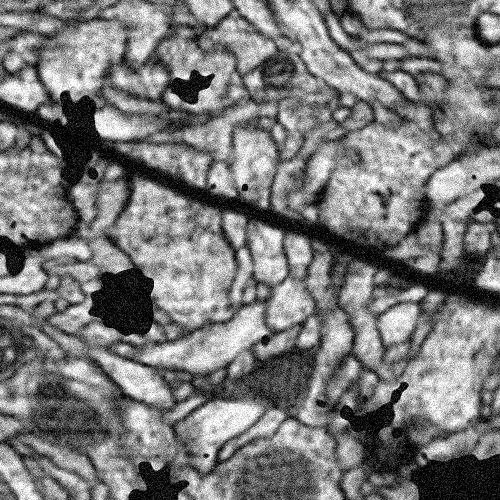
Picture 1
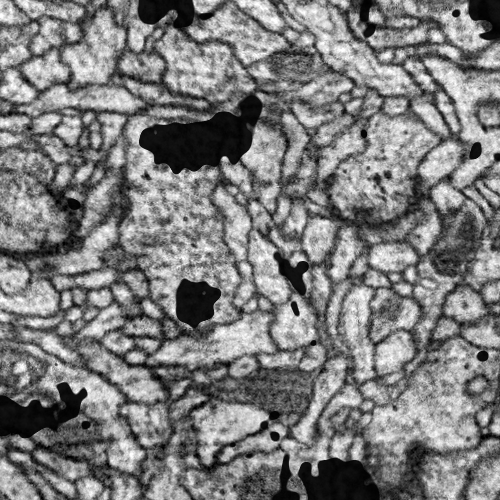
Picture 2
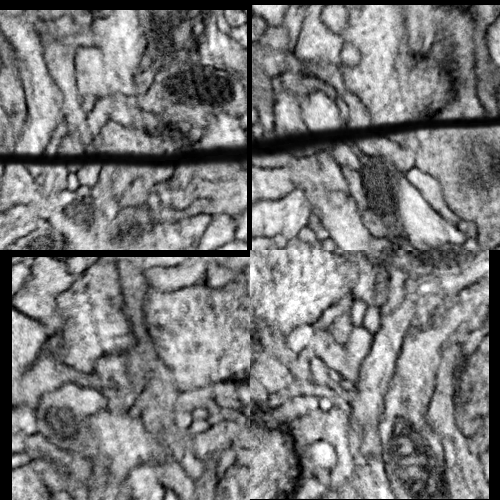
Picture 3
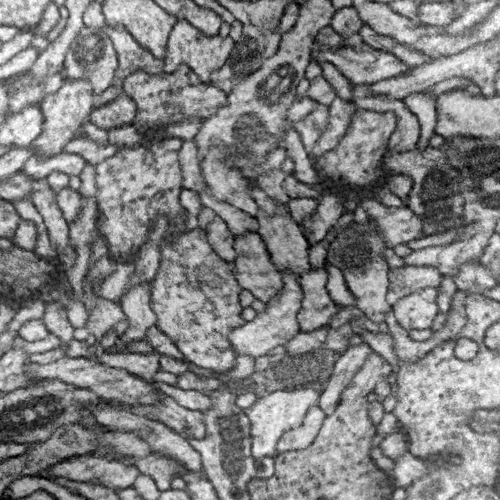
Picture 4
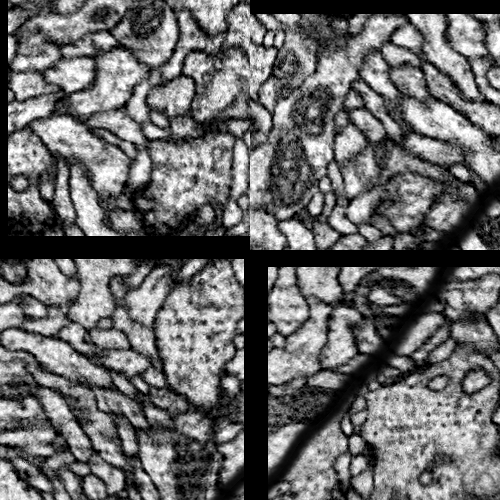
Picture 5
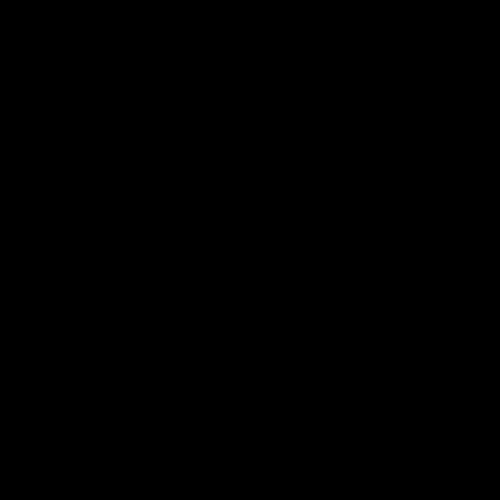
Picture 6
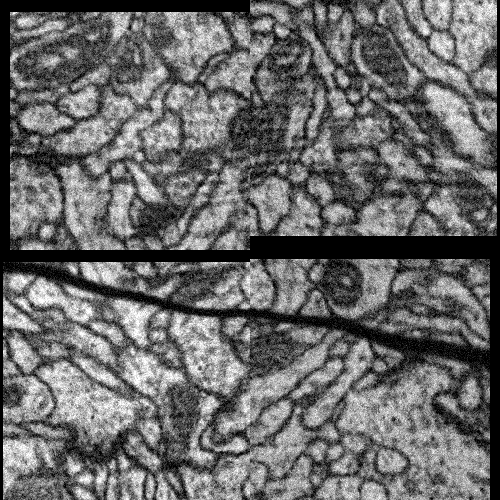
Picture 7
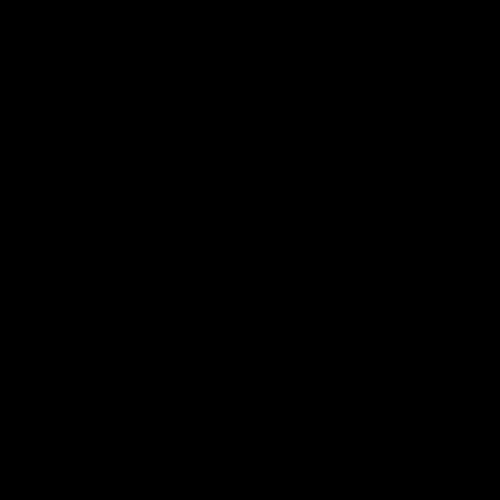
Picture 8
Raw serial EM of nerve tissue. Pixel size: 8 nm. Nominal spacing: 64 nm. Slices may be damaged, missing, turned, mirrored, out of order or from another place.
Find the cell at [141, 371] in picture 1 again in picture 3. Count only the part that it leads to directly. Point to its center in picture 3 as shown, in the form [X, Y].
[378, 367]

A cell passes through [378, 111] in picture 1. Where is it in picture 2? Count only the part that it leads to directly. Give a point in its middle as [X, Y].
[396, 107]

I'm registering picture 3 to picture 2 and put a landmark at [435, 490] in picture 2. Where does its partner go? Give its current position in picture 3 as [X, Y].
[435, 32]

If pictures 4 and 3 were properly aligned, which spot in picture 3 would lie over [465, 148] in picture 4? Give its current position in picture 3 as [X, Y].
[146, 65]

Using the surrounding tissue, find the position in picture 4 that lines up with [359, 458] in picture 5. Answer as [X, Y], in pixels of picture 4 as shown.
[390, 436]

